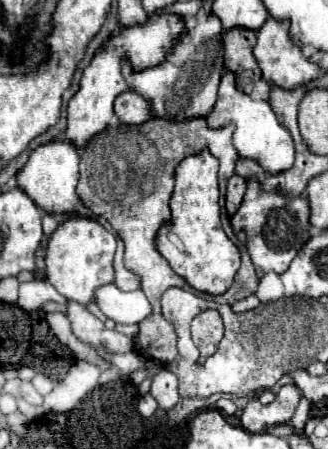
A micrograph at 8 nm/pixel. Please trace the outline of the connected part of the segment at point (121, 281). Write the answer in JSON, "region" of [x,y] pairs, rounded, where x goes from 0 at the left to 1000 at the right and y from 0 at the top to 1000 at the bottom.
{"region":[[[357,532],[357,563],[351,563],[351,581],[345,581],[345,595],[351,595],[351,635],[375,648],[412,648],[430,639],[430,626],[424,617],[412,617],[399,604],[381,599],[375,590],[375,537]]]}

